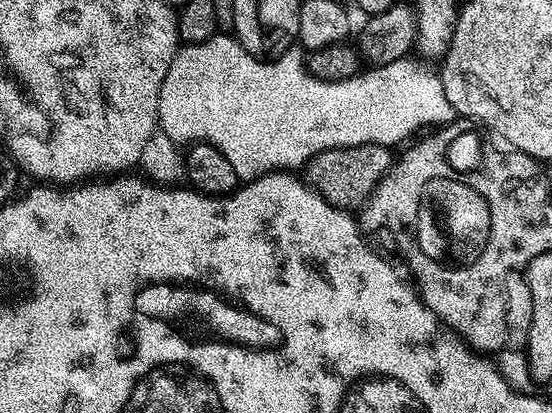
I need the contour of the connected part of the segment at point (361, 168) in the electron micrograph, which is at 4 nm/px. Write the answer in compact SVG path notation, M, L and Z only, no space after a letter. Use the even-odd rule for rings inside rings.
M358 144L352 148L330 148L311 157L305 165L305 183L325 202L344 210L359 210L381 182L393 163L392 149L386 144Z

